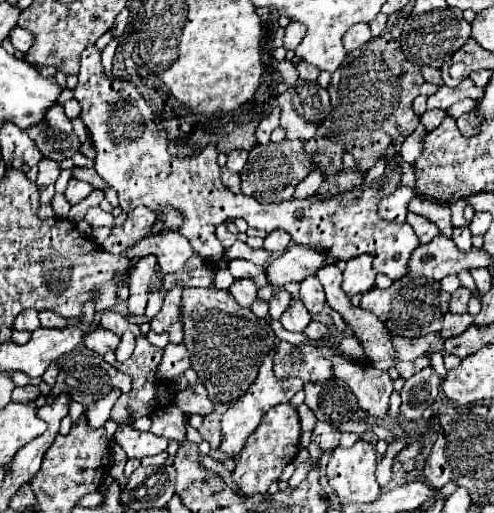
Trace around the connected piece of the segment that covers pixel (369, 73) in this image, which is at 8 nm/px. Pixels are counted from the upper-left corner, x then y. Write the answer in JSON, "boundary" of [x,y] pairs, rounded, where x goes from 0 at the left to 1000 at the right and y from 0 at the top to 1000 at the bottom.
{"boundary":[[[794,51],[773,70],[741,82],[737,94],[704,105],[696,125],[672,144],[664,183],[676,214],[668,230],[652,238],[640,265],[619,277],[619,300],[660,331],[660,339],[688,331],[696,296],[717,304],[729,335],[741,335],[769,308],[802,300],[818,269],[846,246],[850,230],[838,222],[834,199],[858,152],[850,129],[838,129],[814,105],[810,66],[810,51]]]}

